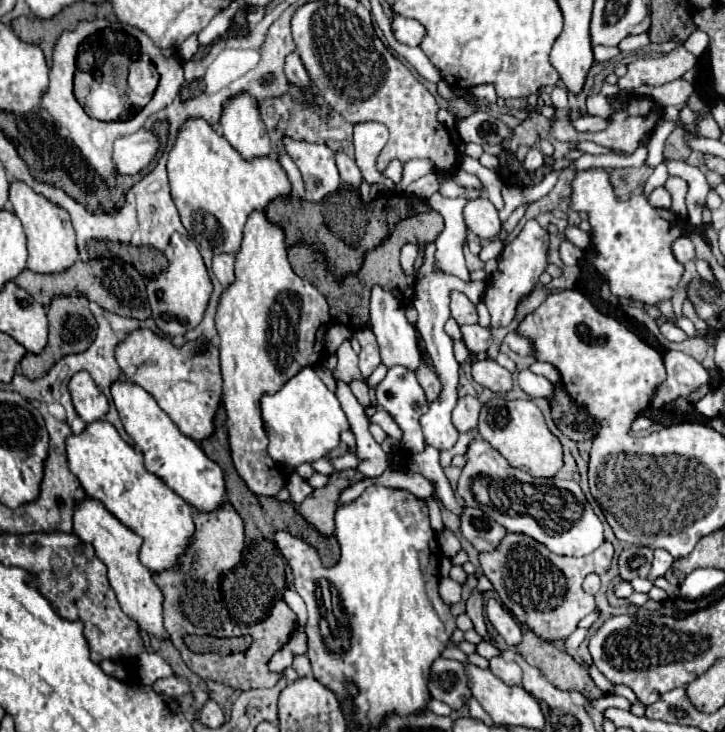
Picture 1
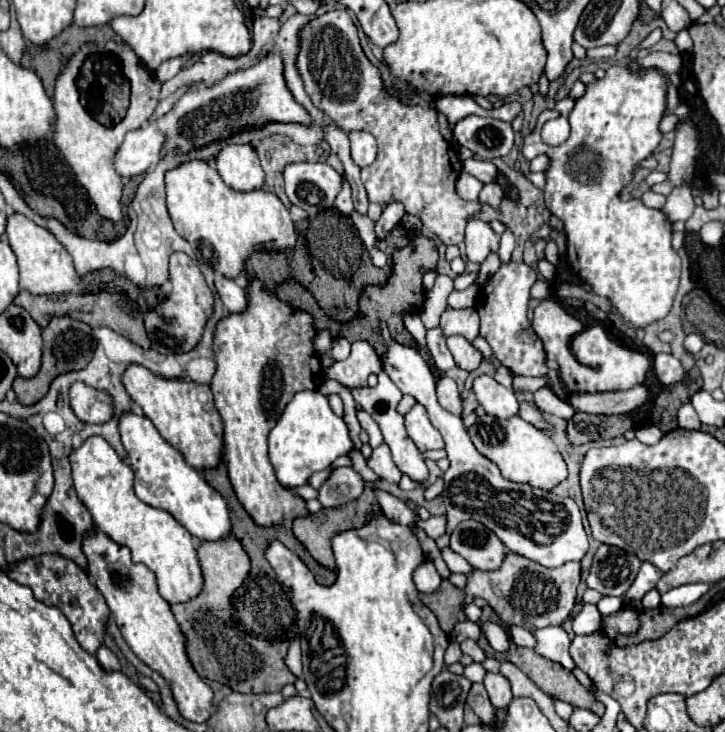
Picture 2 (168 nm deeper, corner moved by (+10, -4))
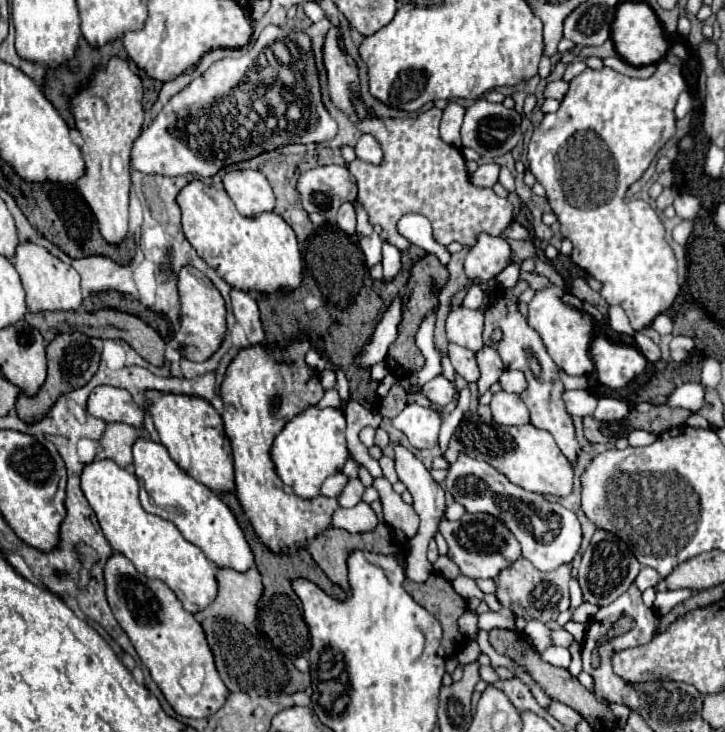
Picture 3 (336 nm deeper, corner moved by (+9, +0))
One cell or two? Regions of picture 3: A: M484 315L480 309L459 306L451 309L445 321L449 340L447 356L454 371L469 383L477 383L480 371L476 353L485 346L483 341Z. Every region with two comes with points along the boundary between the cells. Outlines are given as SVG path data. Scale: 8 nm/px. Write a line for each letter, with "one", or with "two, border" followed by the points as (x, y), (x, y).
A: two, border (449, 342), (458, 343), (475, 353)

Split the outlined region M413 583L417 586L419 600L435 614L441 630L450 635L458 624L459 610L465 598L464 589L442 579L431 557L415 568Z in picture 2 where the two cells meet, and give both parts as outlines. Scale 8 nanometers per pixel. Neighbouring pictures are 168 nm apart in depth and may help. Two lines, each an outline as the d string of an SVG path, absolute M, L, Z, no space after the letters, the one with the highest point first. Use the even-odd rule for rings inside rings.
M427 557L413 572L413 583L419 593L431 594L441 585L441 575L437 572L431 557Z
M442 579L436 592L431 594L419 593L419 600L435 614L439 627L445 634L450 635L458 624L458 614L465 598L464 589L456 588L451 582Z

